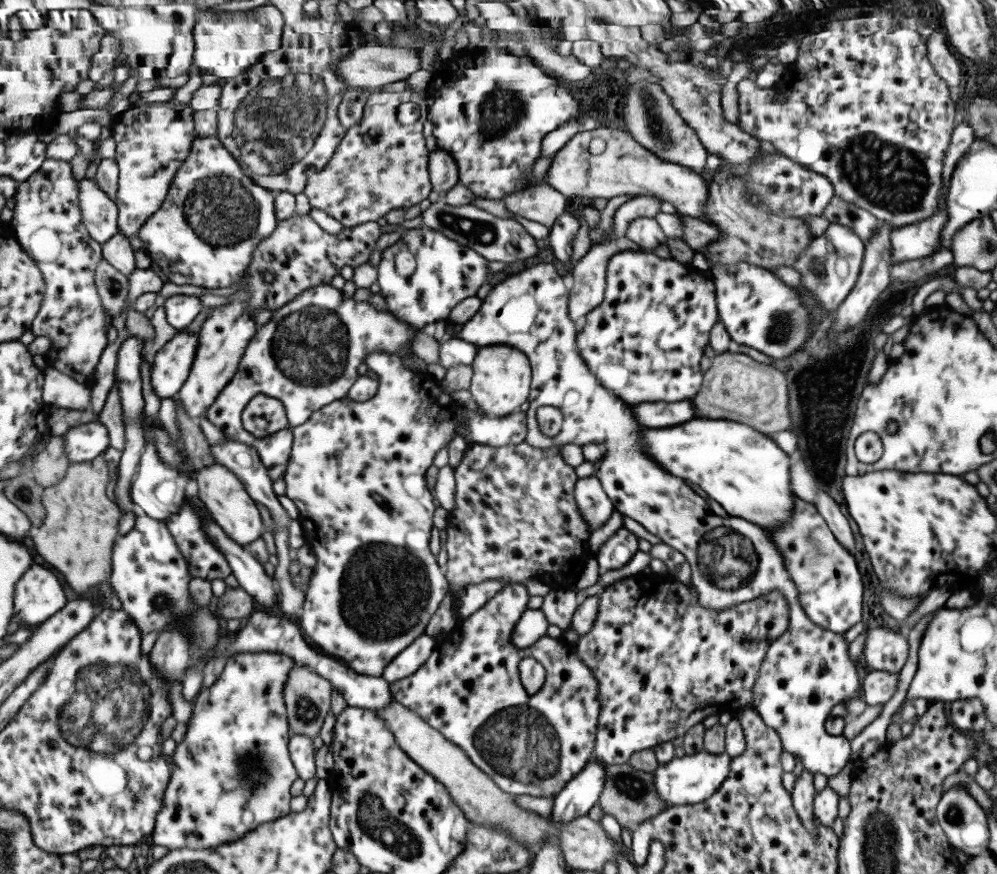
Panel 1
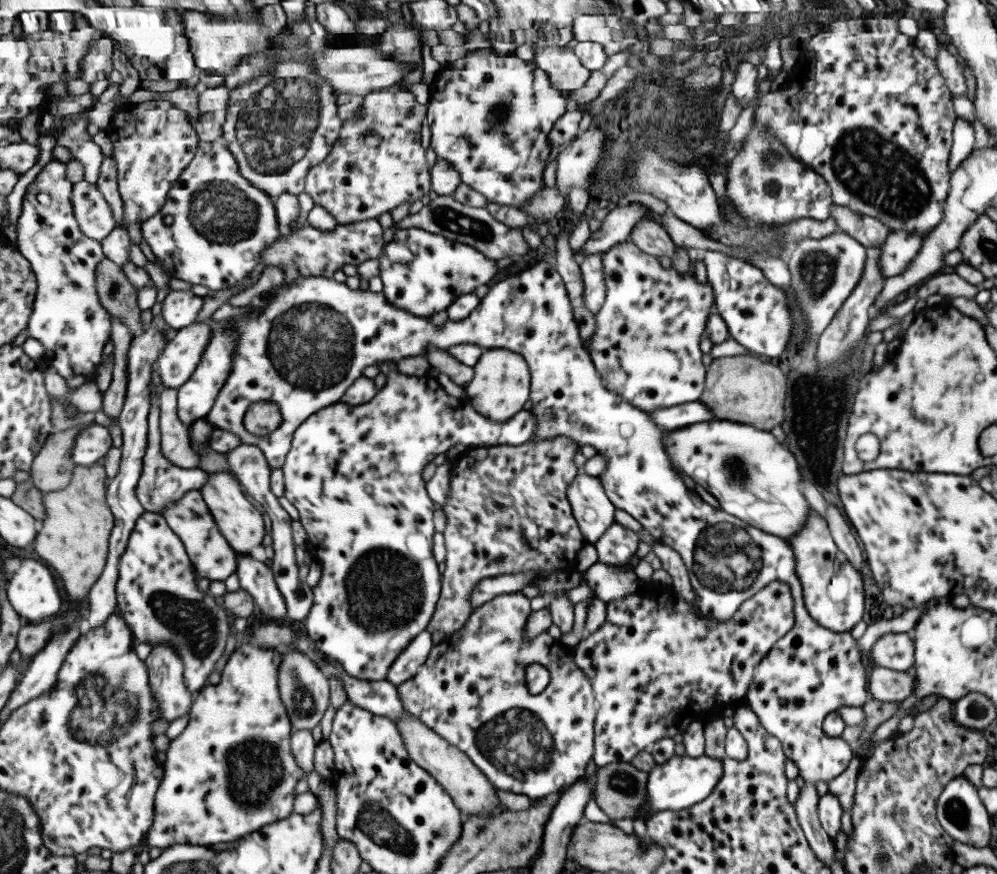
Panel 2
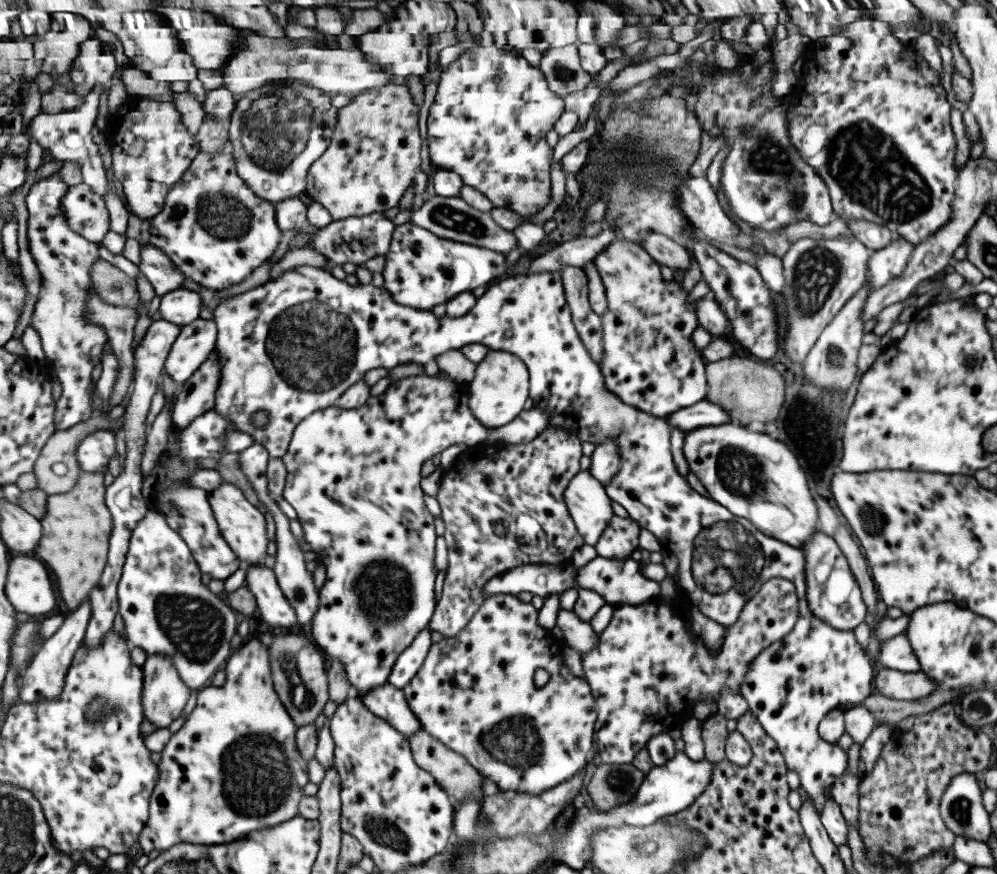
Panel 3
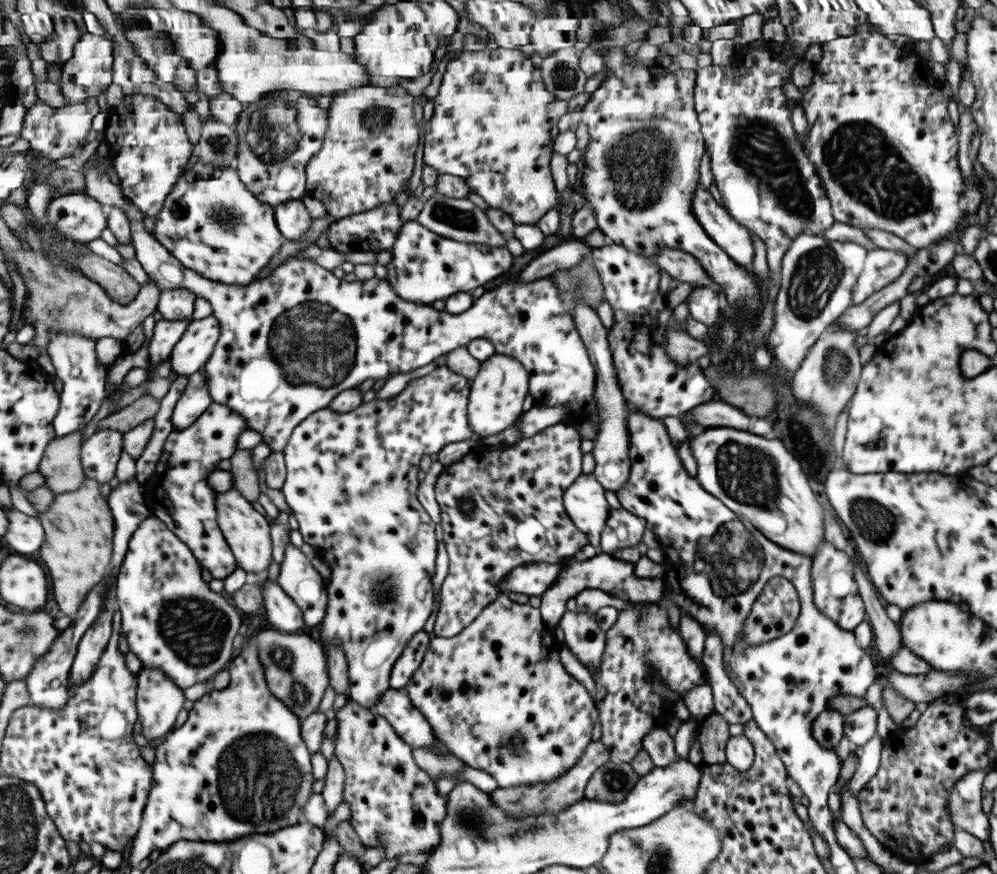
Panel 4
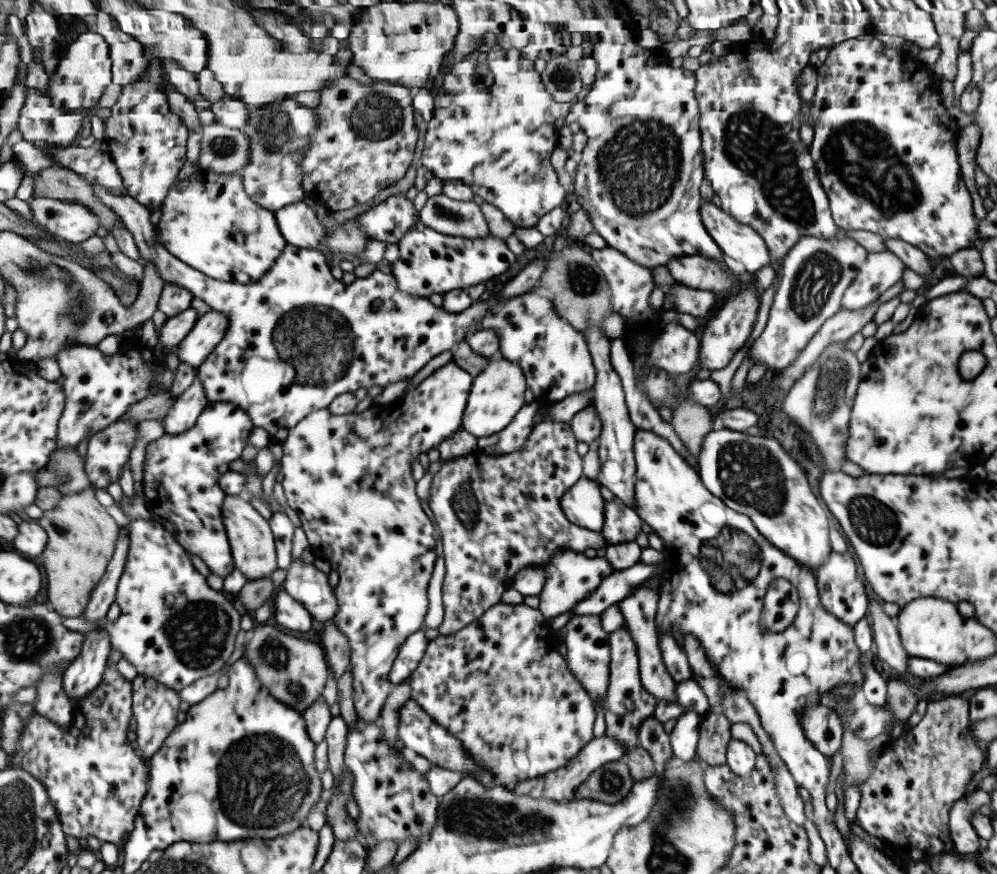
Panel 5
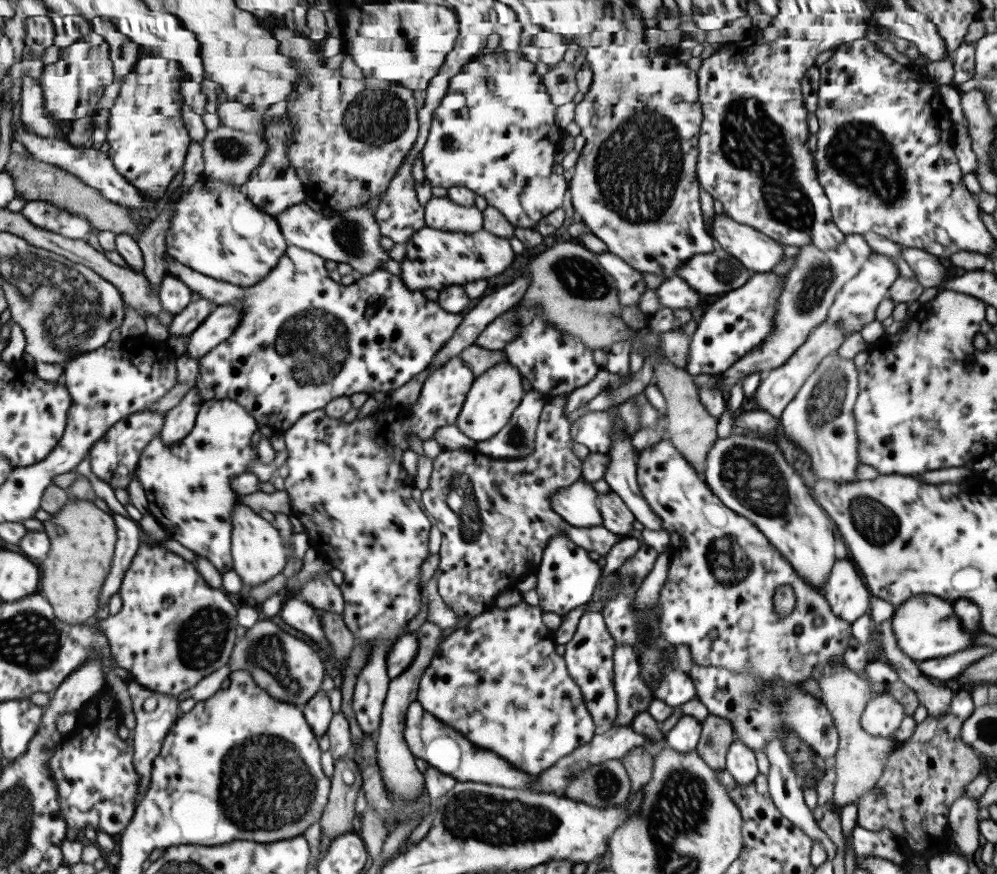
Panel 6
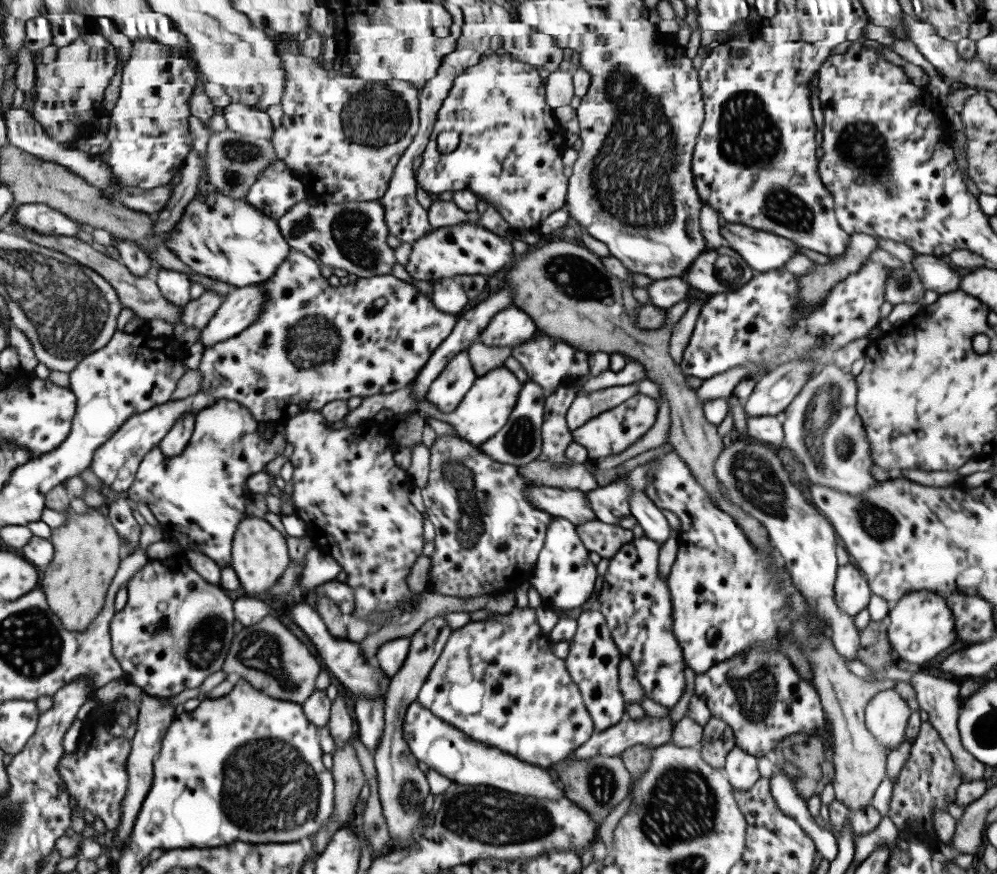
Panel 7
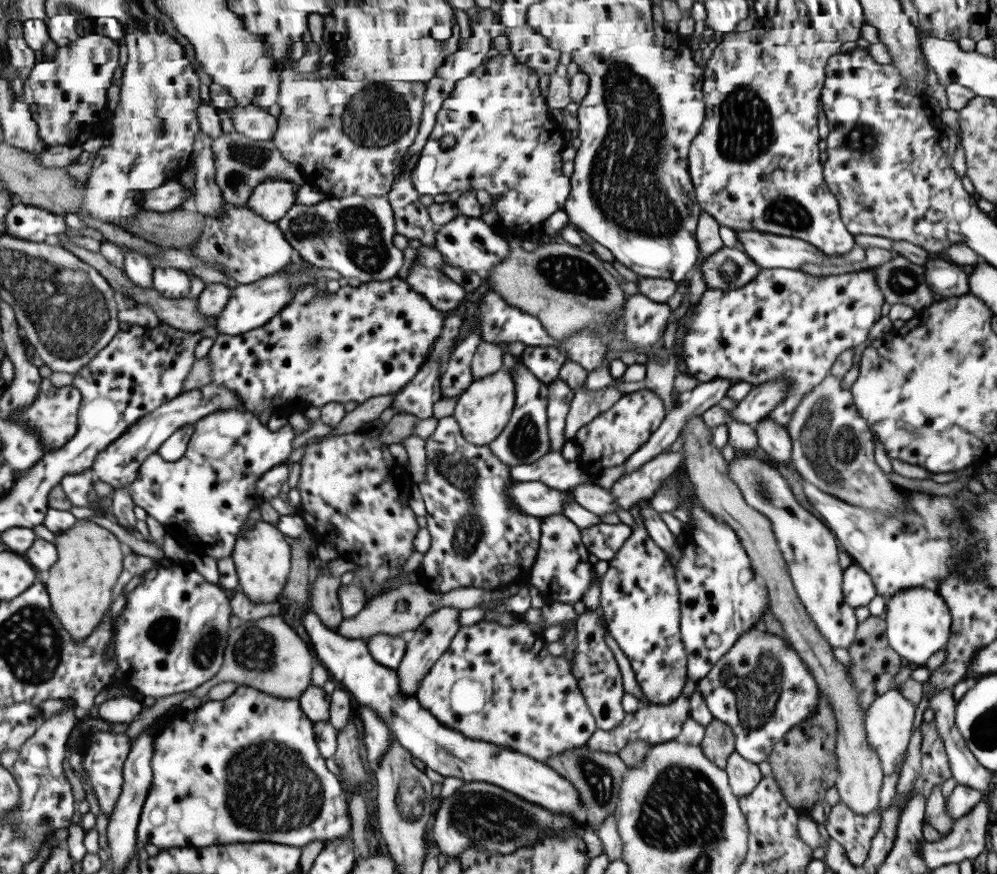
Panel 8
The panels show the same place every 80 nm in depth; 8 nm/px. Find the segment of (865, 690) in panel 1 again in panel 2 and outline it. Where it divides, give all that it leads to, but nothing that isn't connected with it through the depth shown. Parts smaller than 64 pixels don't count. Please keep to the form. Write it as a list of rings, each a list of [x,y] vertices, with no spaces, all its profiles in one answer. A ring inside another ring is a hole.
[[[875,666],[867,674],[869,698],[874,698],[879,702],[899,702],[910,695],[913,687],[913,672],[897,672]]]

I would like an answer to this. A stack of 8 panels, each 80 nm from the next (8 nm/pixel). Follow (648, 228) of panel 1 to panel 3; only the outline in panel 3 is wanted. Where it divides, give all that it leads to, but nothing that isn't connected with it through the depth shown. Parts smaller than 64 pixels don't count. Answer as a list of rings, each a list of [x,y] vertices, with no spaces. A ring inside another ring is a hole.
[[[647,233],[639,246],[658,264],[668,266],[671,272],[678,269],[684,273],[687,270],[691,254],[673,240],[665,238],[663,234]]]

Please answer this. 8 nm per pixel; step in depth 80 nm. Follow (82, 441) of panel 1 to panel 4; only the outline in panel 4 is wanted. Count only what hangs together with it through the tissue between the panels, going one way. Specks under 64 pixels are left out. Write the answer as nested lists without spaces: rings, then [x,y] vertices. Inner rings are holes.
[[[108,428],[92,432],[82,443],[81,458],[87,477],[99,479],[101,484],[115,478],[123,452],[123,435],[120,430]]]

